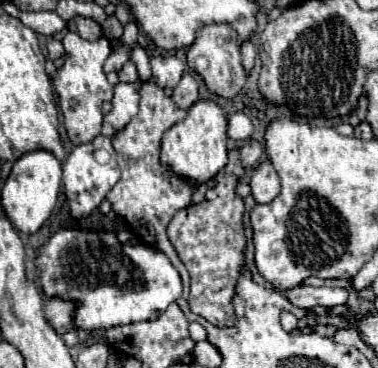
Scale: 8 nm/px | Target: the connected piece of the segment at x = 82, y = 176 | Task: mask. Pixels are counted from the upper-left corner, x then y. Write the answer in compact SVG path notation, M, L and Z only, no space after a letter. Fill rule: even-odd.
M95 136L91 142L75 146L75 150L67 156L65 164L63 164L63 184L65 184L65 196L67 196L67 204L71 208L71 214L75 218L87 216L91 214L107 196L107 192L113 188L113 184L119 180L117 176L117 160L115 160L115 150L111 146L111 138L109 136ZM97 150L105 150L105 162L97 160Z

